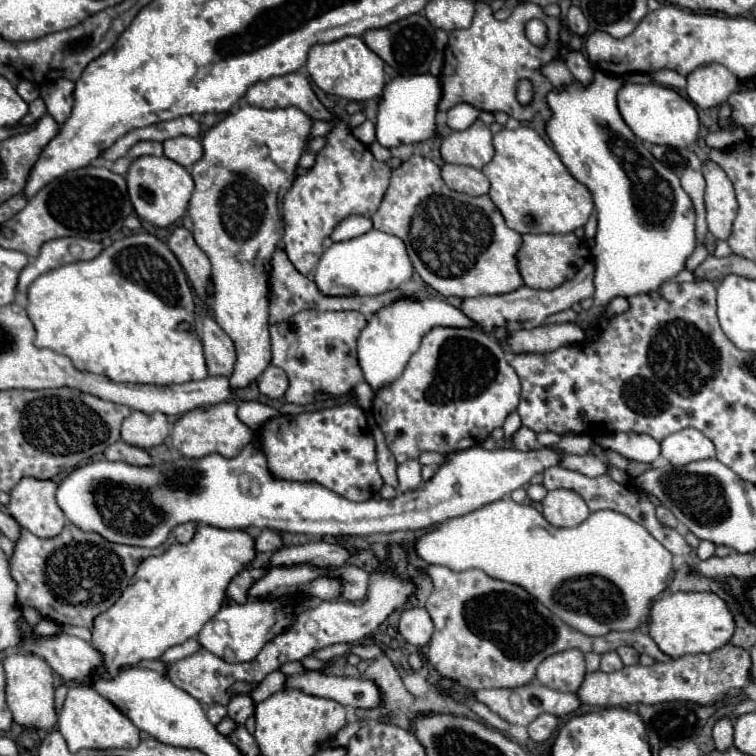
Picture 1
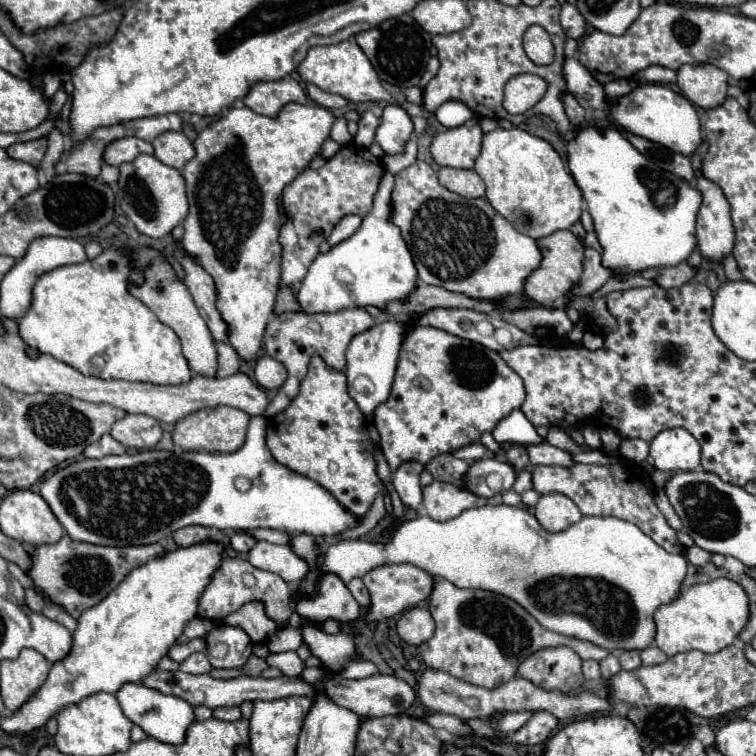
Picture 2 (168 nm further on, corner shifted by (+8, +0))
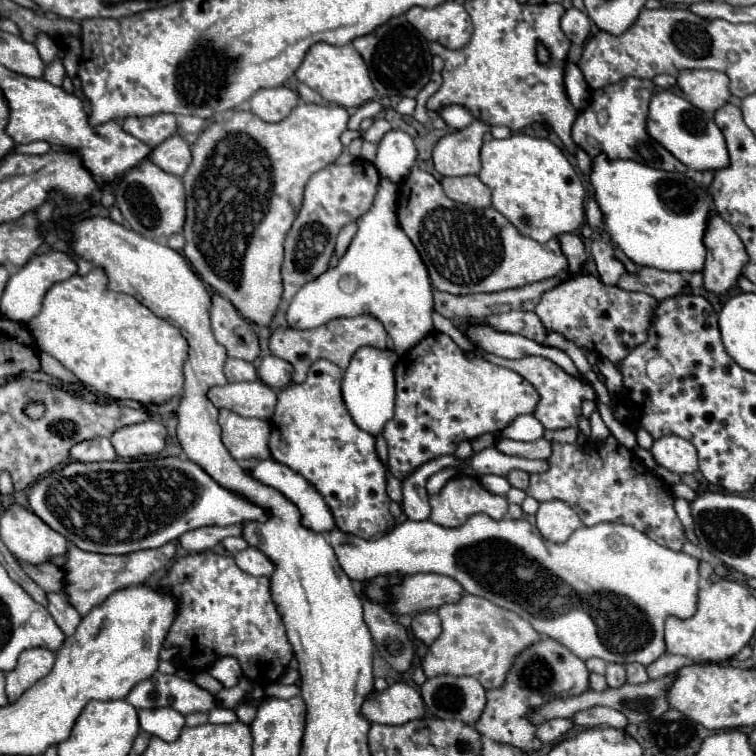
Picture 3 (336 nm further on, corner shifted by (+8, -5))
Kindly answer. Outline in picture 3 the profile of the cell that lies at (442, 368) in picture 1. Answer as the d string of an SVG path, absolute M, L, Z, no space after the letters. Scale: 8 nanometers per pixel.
M431 332L399 358L395 382L395 416L385 424L383 438L389 444L389 470L399 480L423 462L453 454L463 440L501 432L517 416L533 414L539 402L535 388L517 372L495 366L477 350L461 350L441 332Z

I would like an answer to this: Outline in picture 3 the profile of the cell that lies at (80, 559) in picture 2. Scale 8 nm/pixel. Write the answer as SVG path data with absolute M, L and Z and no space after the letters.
M165 544L155 550L139 550L123 556L107 556L95 552L83 552L77 546L69 546L63 564L63 594L67 596L69 604L85 616L91 608L99 606L111 592L119 588L127 588L133 584L143 584L155 570L163 568L175 554L175 544Z

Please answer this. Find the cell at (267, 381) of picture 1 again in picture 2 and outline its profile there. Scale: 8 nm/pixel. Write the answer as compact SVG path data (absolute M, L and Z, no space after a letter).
M263 355L257 359L255 379L263 389L279 389L287 379L287 369L273 357Z

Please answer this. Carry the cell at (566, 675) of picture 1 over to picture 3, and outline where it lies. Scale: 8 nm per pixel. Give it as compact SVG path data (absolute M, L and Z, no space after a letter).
M541 638L535 646L529 646L515 658L505 684L487 692L487 706L475 724L475 730L495 742L511 744L521 750L539 750L543 744L535 740L535 726L527 720L529 708L541 706L551 698L577 696L585 690L589 690L589 670L585 668L585 662L557 640Z

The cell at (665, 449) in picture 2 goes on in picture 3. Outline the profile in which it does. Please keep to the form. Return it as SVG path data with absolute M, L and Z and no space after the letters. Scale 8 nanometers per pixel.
M663 436L655 440L651 454L657 464L675 474L697 472L697 450L689 440L681 436Z

